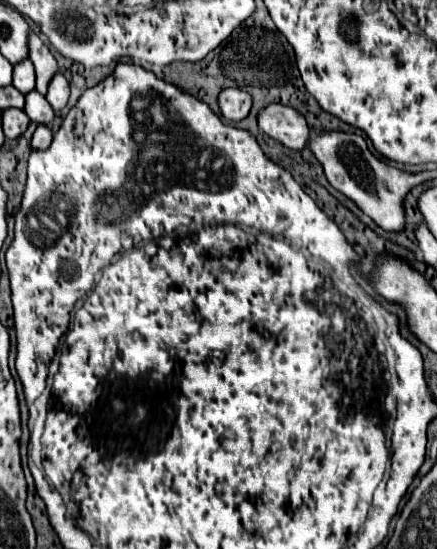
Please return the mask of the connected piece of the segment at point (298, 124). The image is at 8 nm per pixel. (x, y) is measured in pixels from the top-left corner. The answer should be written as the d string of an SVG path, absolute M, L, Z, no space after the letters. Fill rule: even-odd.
M275 103L259 113L259 129L293 151L303 151L311 135L309 125L299 111Z

